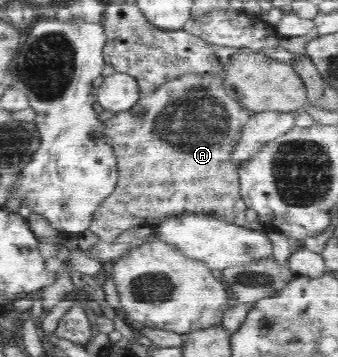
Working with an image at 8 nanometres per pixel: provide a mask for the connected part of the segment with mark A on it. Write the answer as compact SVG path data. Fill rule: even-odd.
M214 46L223 72L220 75L202 76L186 74L168 82L154 94L141 95L132 109L104 121L104 128L95 136L102 138L114 148L118 160L118 186L92 214L88 230L100 237L101 241L113 243L124 230L132 226L158 224L166 216L174 214L208 214L222 218L226 223L243 226L246 222L247 206L239 192L239 165L231 160L232 150L240 140L241 131L250 120L250 112L236 99L230 98L223 86L225 68L240 49Z

